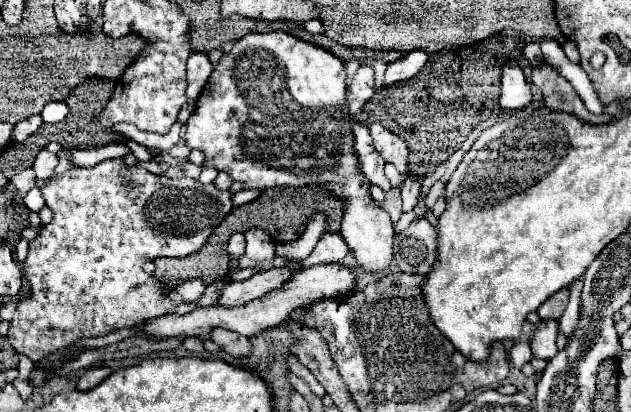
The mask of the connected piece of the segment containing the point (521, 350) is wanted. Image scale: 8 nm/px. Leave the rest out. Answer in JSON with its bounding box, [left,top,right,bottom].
[510,343,532,367]

